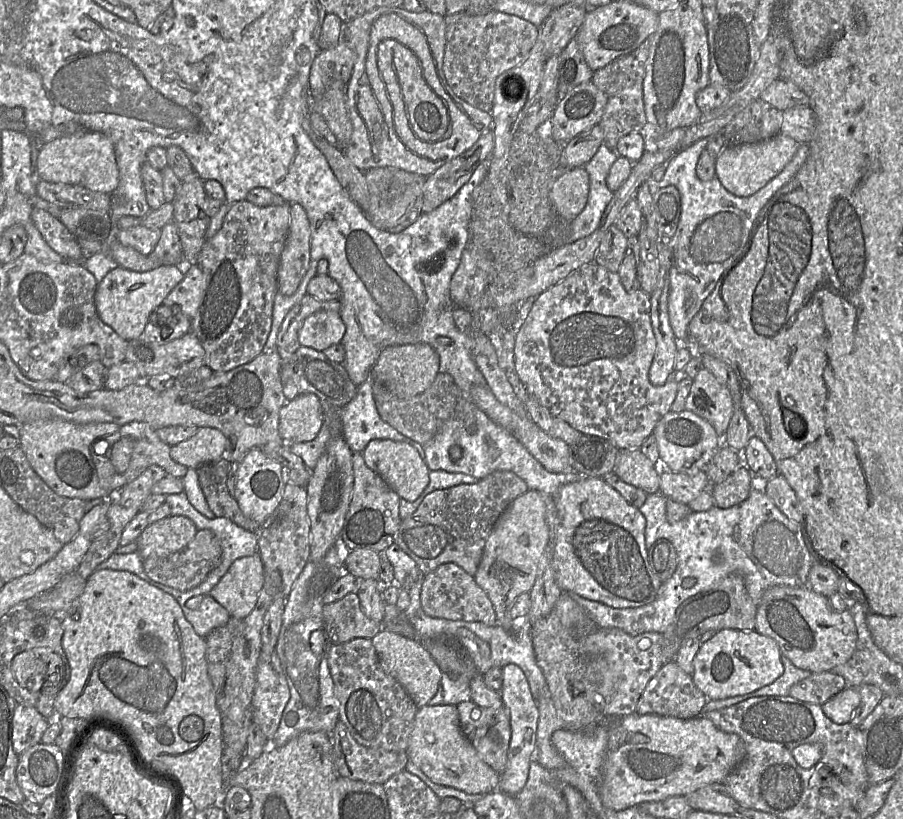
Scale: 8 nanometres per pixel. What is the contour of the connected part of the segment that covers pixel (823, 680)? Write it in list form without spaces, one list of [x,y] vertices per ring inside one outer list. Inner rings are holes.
[[[831,671],[812,673],[794,684],[789,696],[804,702],[823,705],[847,687],[845,679]]]

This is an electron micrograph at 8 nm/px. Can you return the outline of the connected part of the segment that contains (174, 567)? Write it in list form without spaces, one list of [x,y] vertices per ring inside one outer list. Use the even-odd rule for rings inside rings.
[[[200,529],[181,550],[167,557],[146,558],[143,560],[143,567],[152,580],[180,591],[186,591],[199,585],[220,564],[221,558],[222,548],[216,535],[208,529]]]

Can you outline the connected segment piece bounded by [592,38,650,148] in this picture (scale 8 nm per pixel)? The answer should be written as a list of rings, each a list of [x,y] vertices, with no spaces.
[[[647,38],[634,51],[620,56],[594,71],[592,82],[606,97],[606,105],[599,121],[607,145],[615,148],[617,141],[633,131],[640,131],[648,123],[643,101],[643,80],[646,61],[650,53],[650,41]]]

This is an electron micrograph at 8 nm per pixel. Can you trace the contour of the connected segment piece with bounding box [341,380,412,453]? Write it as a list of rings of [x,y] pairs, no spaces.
[[[371,380],[365,381],[359,386],[354,399],[341,411],[343,437],[353,452],[360,452],[373,439],[390,439],[406,442],[411,445],[411,439],[400,433],[397,429],[385,422],[379,415],[373,396],[373,384]]]

